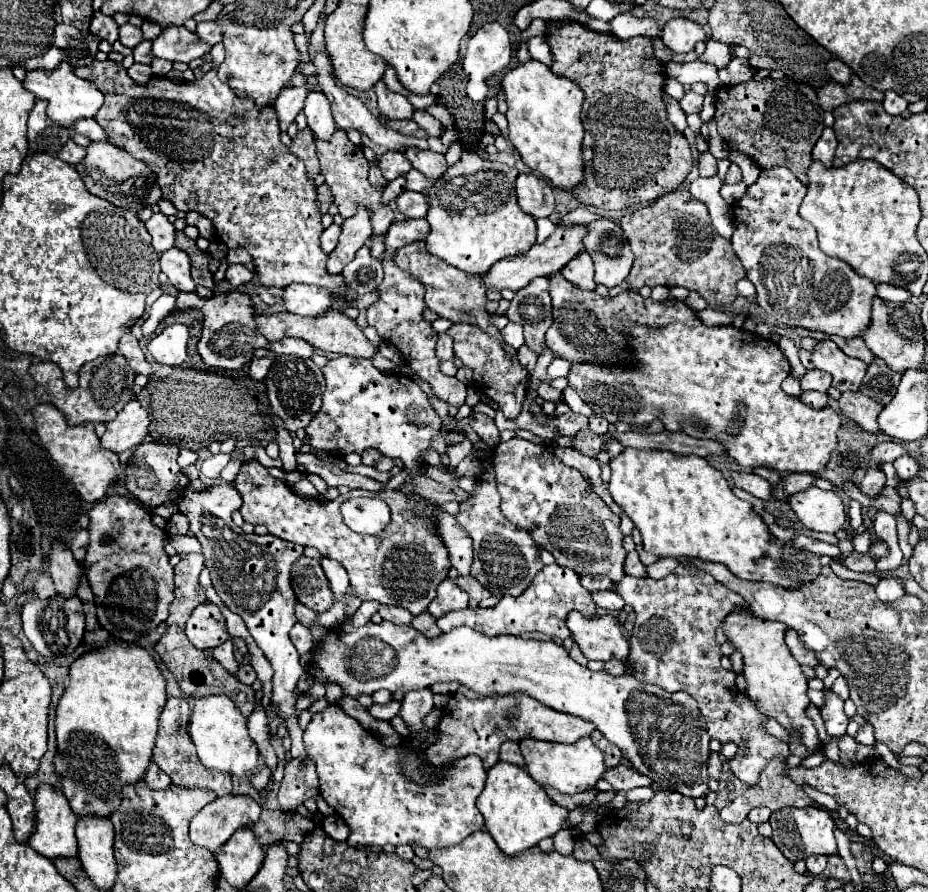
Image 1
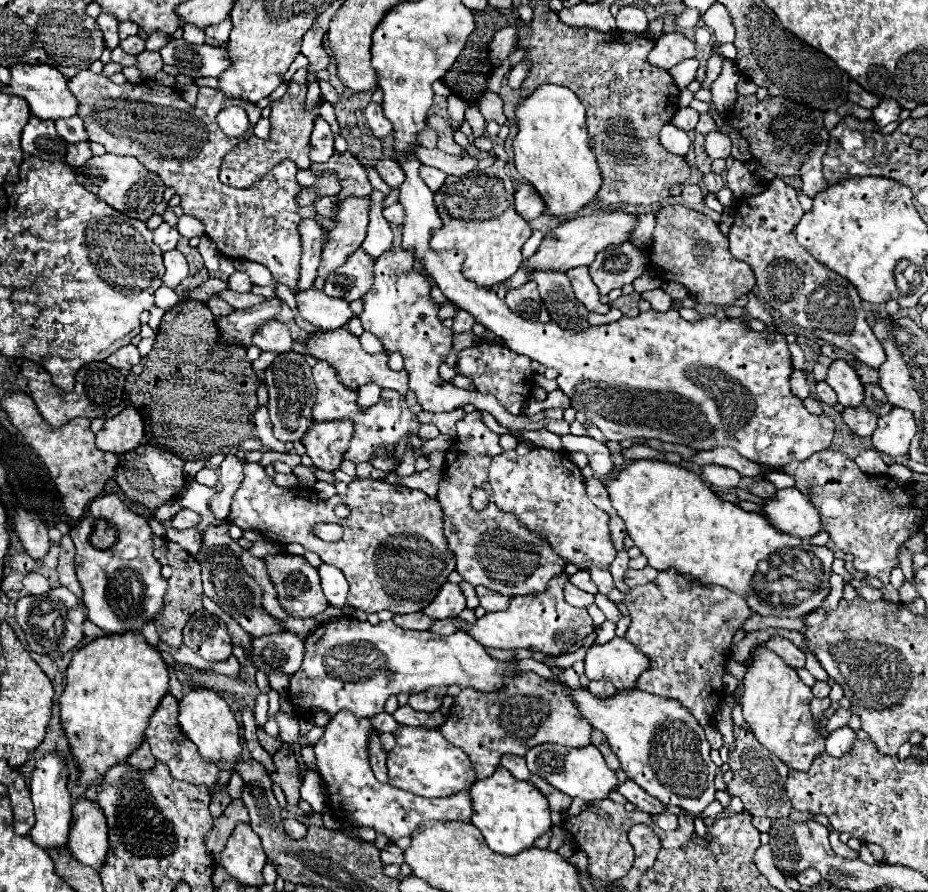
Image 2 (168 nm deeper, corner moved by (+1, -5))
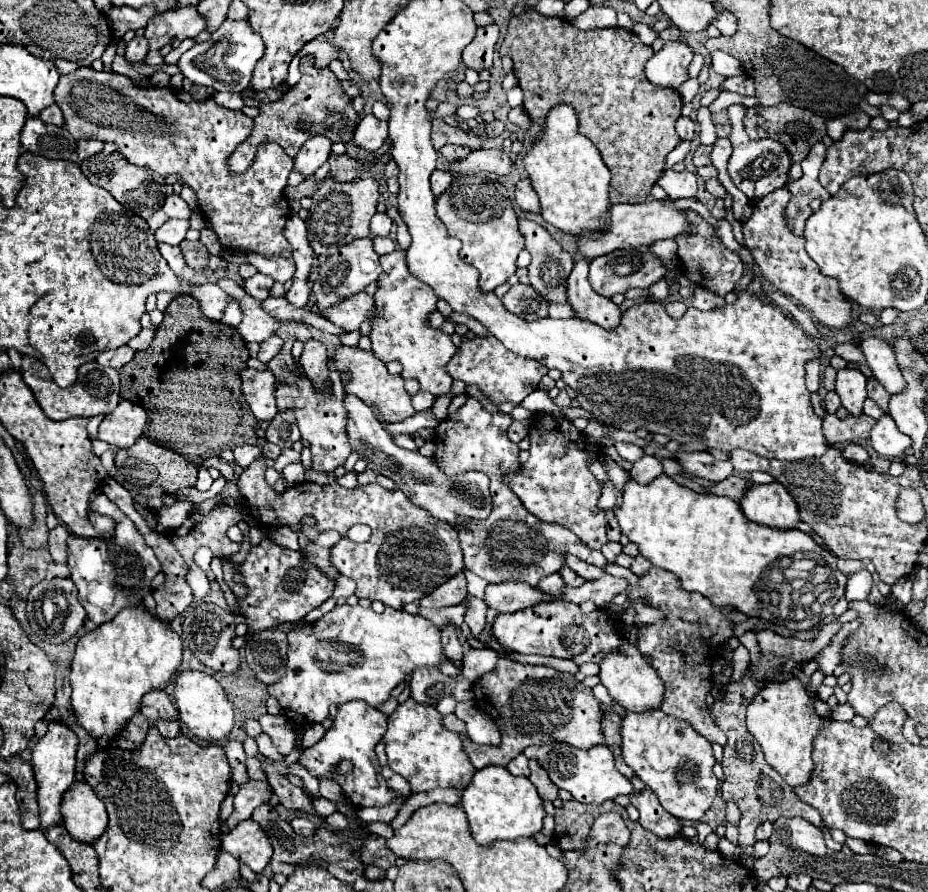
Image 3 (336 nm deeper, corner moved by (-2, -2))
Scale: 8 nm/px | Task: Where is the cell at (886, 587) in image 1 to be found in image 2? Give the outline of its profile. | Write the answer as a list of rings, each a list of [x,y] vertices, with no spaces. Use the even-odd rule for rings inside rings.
[[[853,579],[851,583],[853,583],[853,587],[859,591],[859,597],[863,597],[865,601],[879,601],[879,599],[883,599],[883,595],[881,595],[881,591],[879,591],[879,589],[869,587],[869,585],[865,585],[863,581]]]

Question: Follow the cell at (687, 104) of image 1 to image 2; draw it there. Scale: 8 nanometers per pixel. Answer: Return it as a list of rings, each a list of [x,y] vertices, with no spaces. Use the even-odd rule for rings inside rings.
[[[679,107],[677,109],[677,113],[673,115],[673,119],[671,119],[671,123],[675,125],[675,127],[679,127],[679,129],[683,129],[683,131],[691,131],[691,129],[695,129],[695,125],[697,125],[697,121],[699,121],[699,111],[695,111],[695,109],[691,109],[691,107]]]

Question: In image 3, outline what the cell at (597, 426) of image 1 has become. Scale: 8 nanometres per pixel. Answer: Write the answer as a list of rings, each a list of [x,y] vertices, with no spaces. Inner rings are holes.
[[[608,482],[604,488],[602,488],[602,496],[598,500],[598,508],[600,510],[614,510],[622,504],[622,494],[612,486],[612,482]]]

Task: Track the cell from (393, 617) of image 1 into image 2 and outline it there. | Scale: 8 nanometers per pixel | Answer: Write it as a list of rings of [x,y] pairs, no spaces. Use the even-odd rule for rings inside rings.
[[[411,613],[411,615],[395,615],[393,623],[403,627],[403,629],[419,629],[419,631],[427,631],[433,623],[431,617],[423,615],[423,613]]]

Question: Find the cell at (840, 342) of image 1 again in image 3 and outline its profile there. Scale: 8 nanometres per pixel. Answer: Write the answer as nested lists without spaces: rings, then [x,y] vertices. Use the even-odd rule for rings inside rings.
[[[874,378],[868,380],[868,398],[874,400],[884,414],[888,414],[888,400],[890,400],[890,394],[884,390],[884,386],[880,382],[876,382]]]

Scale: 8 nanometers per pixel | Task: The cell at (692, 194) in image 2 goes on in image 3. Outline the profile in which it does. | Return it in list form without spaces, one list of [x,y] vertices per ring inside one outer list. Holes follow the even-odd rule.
[[[664,170],[664,174],[660,176],[660,180],[656,182],[658,186],[664,188],[664,192],[668,194],[670,200],[680,200],[680,198],[692,198],[696,196],[696,174],[682,170],[682,172],[674,172],[674,170]]]

